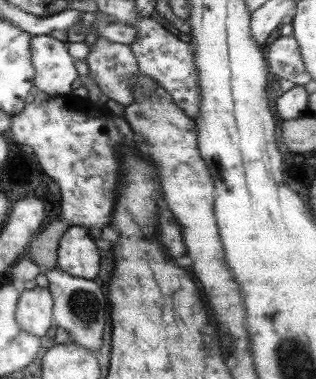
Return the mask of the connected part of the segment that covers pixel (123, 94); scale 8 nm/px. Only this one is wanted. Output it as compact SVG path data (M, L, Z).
M97 38L96 42L92 45L88 44L88 47L89 53L84 59L90 68L88 76L96 81L101 92L106 94L109 99L115 100L124 106L134 103L134 97L132 97L134 85L132 85L132 81L139 76L139 66L132 48L129 45L104 40L104 38Z

